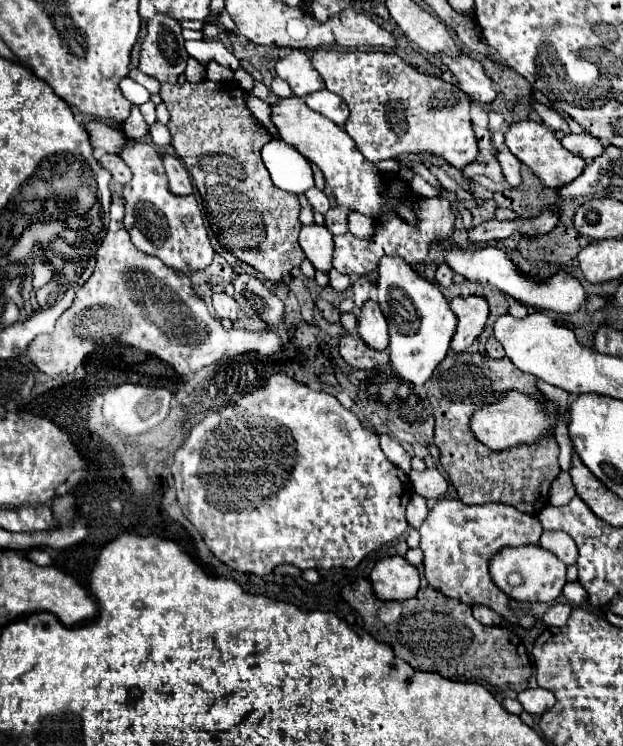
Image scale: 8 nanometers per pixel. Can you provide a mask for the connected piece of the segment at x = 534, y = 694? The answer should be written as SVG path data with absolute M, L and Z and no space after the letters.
M526 688L518 694L518 700L524 706L524 710L530 714L544 714L556 702L554 694L544 688Z

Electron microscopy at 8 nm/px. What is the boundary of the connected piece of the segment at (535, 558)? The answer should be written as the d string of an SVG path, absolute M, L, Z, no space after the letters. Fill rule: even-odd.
M528 544L520 548L502 548L500 552L496 552L496 556L492 556L488 564L492 582L516 602L552 602L560 596L566 584L566 564L560 562L552 552L540 548L538 544ZM512 572L518 572L524 578L522 586L512 586L508 582L508 576Z

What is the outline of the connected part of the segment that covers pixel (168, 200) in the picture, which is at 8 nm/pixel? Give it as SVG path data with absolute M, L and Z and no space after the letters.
M126 138L126 144L118 156L132 170L132 180L124 184L124 228L128 230L132 244L142 252L160 258L168 268L188 274L202 270L212 262L214 250L204 226L202 212L194 196L176 196L168 188L168 178L158 156L158 150L150 144Z

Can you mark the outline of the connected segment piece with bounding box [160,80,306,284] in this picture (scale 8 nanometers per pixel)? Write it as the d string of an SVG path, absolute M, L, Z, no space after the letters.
M204 80L198 84L164 84L160 96L170 112L166 126L172 136L172 150L184 162L202 196L204 212L214 236L230 254L256 268L268 282L282 282L306 258L298 244L298 232L302 228L298 220L300 202L294 194L280 192L280 188L272 184L268 170L260 160L260 148L272 140L272 136L256 124L256 118L244 104L244 92L232 82L212 84L210 80Z

